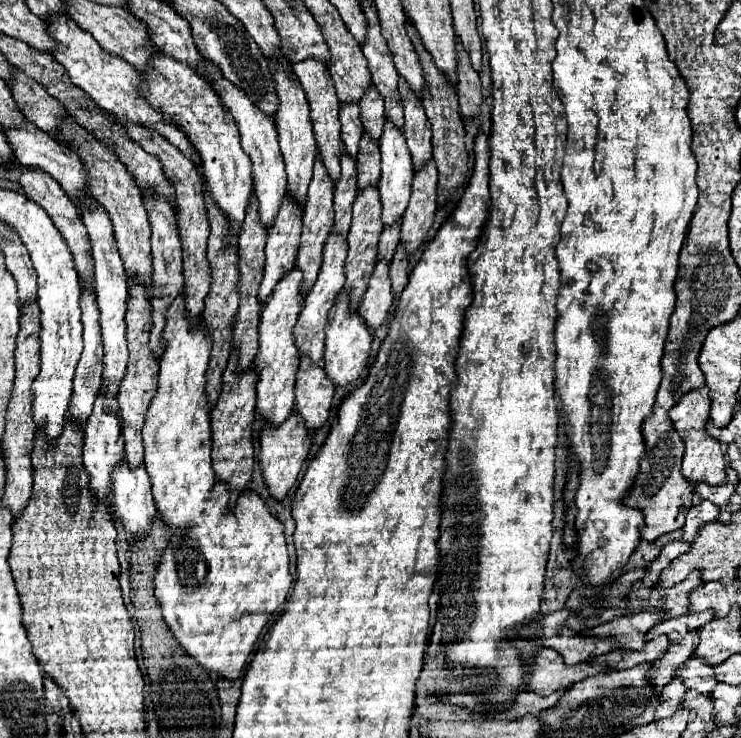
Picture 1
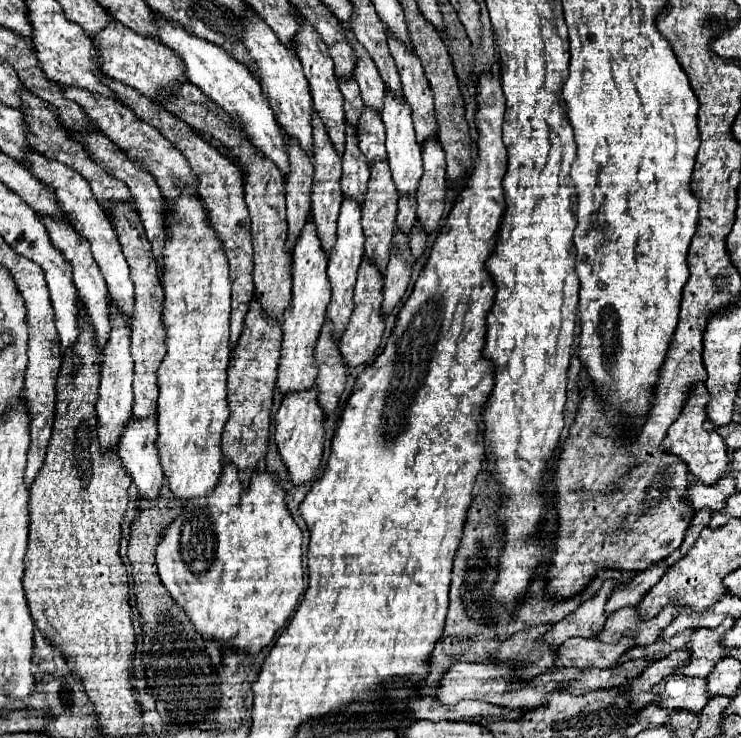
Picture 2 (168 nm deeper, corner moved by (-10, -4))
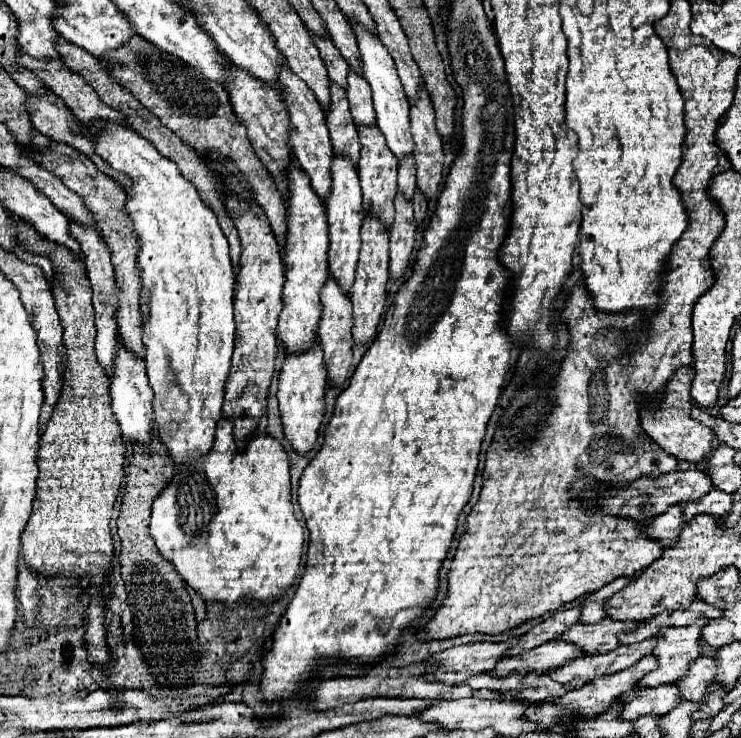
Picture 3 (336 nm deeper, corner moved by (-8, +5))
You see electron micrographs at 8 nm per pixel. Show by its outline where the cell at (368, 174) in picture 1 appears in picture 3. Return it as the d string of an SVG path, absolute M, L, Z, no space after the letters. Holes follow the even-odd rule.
M352 69L348 71L346 99L350 103L350 111L352 111L352 117L354 117L356 125L374 125L376 123L376 113L374 113L374 105L372 105L370 85L366 83L364 77L360 77Z

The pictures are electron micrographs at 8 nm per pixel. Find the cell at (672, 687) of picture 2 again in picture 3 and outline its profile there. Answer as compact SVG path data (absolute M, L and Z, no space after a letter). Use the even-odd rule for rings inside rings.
M674 683L660 685L656 689L636 689L636 697L622 707L620 719L636 721L642 715L662 717L670 709L674 709L680 701L680 691Z

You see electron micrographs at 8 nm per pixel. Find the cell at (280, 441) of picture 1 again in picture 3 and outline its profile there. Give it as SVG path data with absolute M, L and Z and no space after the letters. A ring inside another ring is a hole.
M316 339L312 349L302 353L286 355L282 363L282 371L278 377L278 401L280 401L280 415L284 425L284 435L292 443L298 453L308 453L318 437L318 427L324 417L324 391L328 383L328 373L324 367L324 355L320 341Z

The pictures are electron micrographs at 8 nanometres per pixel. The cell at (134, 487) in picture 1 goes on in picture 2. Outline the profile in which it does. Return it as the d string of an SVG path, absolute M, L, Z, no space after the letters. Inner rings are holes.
M132 418L126 426L126 434L122 434L118 444L122 468L132 478L132 484L138 490L138 498L146 500L158 498L164 482L164 474L158 462L156 436L158 432L154 418L142 422Z

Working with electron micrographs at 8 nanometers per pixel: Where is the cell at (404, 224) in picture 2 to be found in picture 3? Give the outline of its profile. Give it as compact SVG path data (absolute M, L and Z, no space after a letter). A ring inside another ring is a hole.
M408 157L408 161L398 163L398 189L412 199L416 191L416 167L414 167L414 157Z

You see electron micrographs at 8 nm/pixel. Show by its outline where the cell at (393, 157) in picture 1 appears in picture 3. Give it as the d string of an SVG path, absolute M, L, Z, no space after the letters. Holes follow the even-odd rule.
M348 17L350 27L356 35L356 43L358 43L358 51L360 51L360 59L362 59L362 73L364 79L370 83L372 87L372 101L374 101L374 111L376 111L376 125L380 127L380 131L386 137L386 143L390 147L390 151L402 161L406 157L412 155L414 145L412 145L412 135L410 135L410 117L408 117L408 109L410 103L404 95L402 83L398 79L396 67L392 57L388 55L388 51L384 49L384 45L380 43L380 39L376 35L372 35L364 25L356 23L352 17Z

